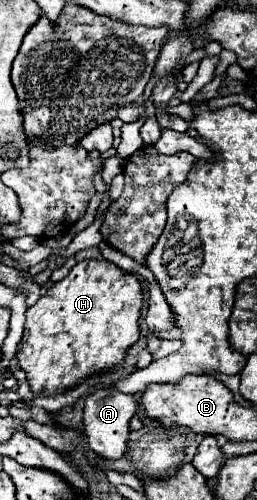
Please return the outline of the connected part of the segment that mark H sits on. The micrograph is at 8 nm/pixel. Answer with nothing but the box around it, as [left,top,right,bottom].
[17,261,143,395]

